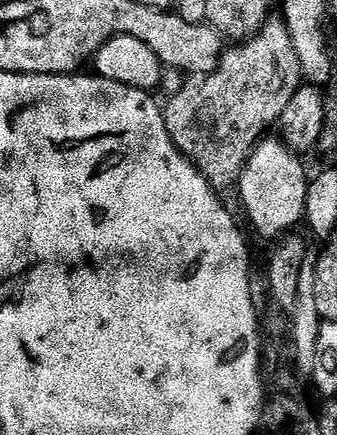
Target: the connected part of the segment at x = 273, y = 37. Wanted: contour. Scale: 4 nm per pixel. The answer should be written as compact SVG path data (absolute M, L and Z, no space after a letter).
M279 18L270 20L266 21L268 24L251 41L248 39L242 46L228 47L220 57L217 70L202 78L188 79L184 88L170 96L163 108L165 130L169 130L169 138L179 153L188 157L196 170L216 190L234 189L238 185L247 160L260 140L268 135L267 128L274 129L278 125L285 105L293 102L293 94L297 94L305 80L286 24Z

